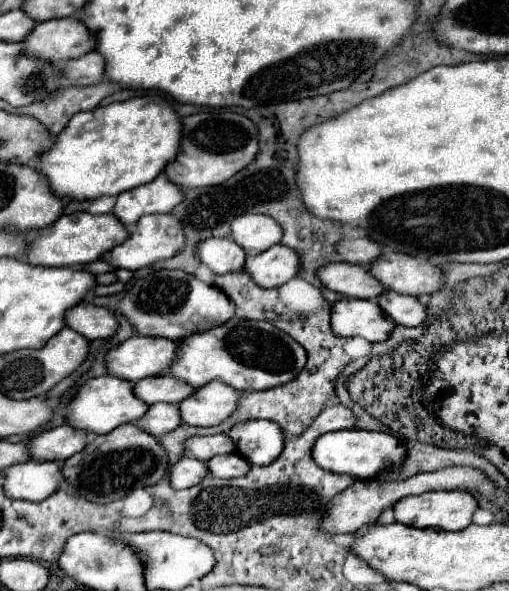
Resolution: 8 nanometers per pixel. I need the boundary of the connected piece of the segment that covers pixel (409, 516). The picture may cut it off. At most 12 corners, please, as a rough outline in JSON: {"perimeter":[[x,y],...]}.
{"perimeter":[[430,491],[394,505],[410,527],[460,531],[478,501],[468,491]]}

